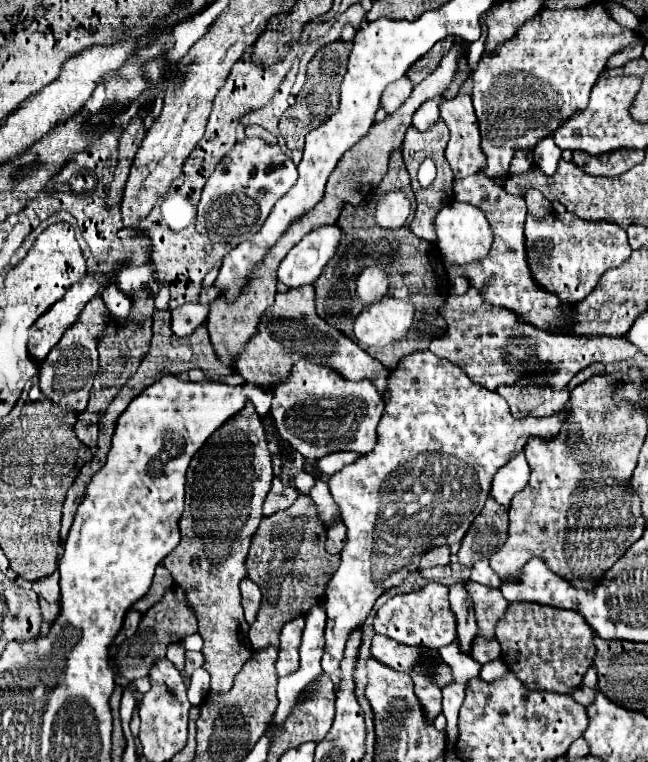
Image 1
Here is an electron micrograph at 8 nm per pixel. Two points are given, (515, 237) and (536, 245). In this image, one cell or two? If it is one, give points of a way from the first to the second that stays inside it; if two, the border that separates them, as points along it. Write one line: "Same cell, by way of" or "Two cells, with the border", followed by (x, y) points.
Two cells, with the border (528, 215), (526, 215), (526, 222), (524, 227), (526, 240), (526, 259), (529, 261), (530, 271), (533, 273), (534, 281), (541, 285)

